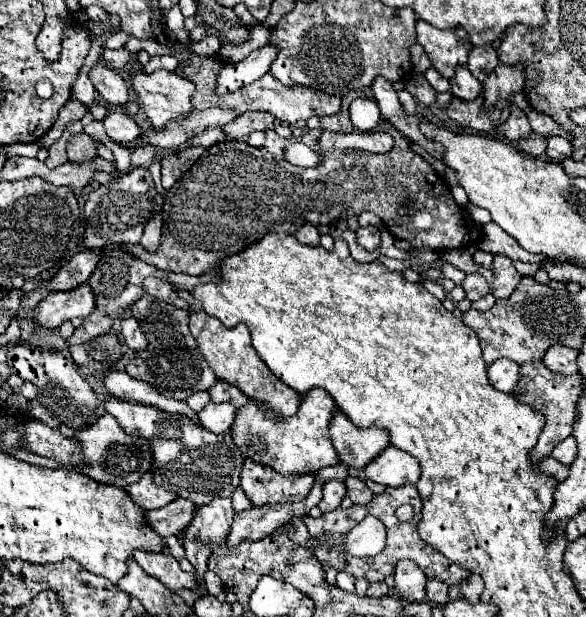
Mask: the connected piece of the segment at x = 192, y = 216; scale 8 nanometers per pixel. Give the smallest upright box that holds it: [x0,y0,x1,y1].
[121,92,477,276]

